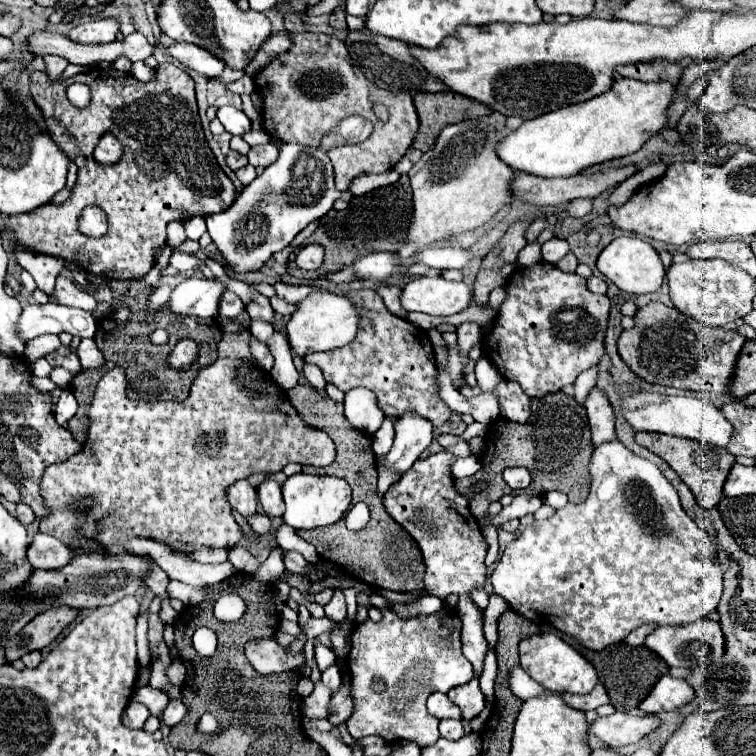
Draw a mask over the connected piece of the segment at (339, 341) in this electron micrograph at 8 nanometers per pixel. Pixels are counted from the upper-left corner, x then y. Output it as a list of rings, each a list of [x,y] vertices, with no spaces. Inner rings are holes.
[[[315,292],[299,302],[299,310],[287,322],[287,340],[289,346],[303,358],[313,352],[335,350],[349,344],[355,338],[359,326],[359,314],[355,304],[347,294],[337,292]]]

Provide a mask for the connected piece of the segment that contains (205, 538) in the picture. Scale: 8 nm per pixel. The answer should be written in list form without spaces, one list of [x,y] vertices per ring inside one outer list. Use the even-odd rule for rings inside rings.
[[[245,330],[243,334],[225,332],[223,340],[219,342],[219,358],[211,366],[199,370],[189,398],[183,402],[129,400],[125,394],[127,378],[123,368],[109,370],[101,378],[93,404],[89,408],[91,426],[87,442],[83,444],[83,452],[71,456],[65,462],[51,464],[43,474],[41,498],[49,508],[49,516],[41,520],[41,532],[59,538],[65,544],[79,538],[95,540],[97,544],[101,544],[101,548],[123,544],[133,536],[145,536],[151,540],[159,540],[163,536],[163,542],[179,550],[181,546],[233,548],[241,540],[243,532],[231,514],[231,506],[225,500],[227,486],[251,474],[279,472],[289,462],[297,462],[301,466],[329,466],[335,458],[333,440],[315,428],[307,428],[281,390],[271,386],[269,394],[253,398],[247,396],[243,388],[239,388],[235,364],[239,360],[253,364],[249,352],[249,336],[249,330]],[[207,430],[221,434],[223,446],[217,456],[205,456],[195,448],[197,436]],[[77,498],[87,500],[87,508],[71,510],[69,504]]]

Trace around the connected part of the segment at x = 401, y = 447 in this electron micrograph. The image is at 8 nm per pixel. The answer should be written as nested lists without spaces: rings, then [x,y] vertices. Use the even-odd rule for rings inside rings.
[[[407,412],[395,420],[395,442],[385,456],[387,466],[395,468],[397,472],[407,472],[413,462],[421,456],[421,452],[433,440],[433,424],[423,418]]]

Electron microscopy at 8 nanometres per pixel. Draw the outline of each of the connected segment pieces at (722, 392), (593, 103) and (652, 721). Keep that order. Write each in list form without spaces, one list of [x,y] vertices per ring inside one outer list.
[[[649,302],[637,310],[635,326],[631,330],[623,330],[617,340],[617,350],[623,362],[649,384],[733,398],[731,378],[745,340],[747,338],[739,332],[705,326],[677,308],[669,308],[661,302]]]
[[[615,78],[609,92],[571,104],[545,116],[523,122],[503,142],[499,142],[499,158],[511,164],[515,172],[527,172],[543,178],[573,176],[593,164],[621,158],[637,152],[653,134],[667,124],[667,110],[679,96],[679,86],[659,82],[637,82],[631,78]]]
[[[615,712],[611,716],[601,716],[591,724],[589,734],[597,736],[609,748],[621,748],[639,742],[653,730],[661,726],[661,720],[655,714],[631,716],[625,712]]]

